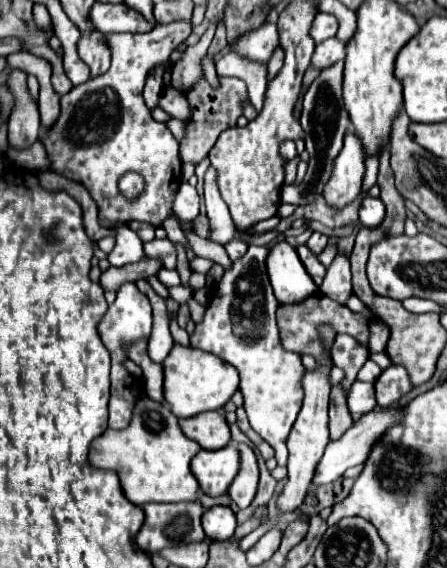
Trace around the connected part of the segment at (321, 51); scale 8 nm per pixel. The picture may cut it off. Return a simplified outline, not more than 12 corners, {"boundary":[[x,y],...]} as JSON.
{"boundary":[[338,37],[316,45],[312,67],[330,67],[346,55]]}

